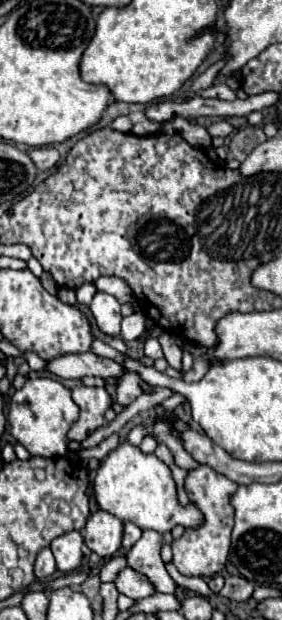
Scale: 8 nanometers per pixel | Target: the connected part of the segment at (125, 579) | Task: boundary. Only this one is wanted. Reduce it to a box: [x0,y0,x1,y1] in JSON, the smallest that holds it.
[115,568,155,600]

